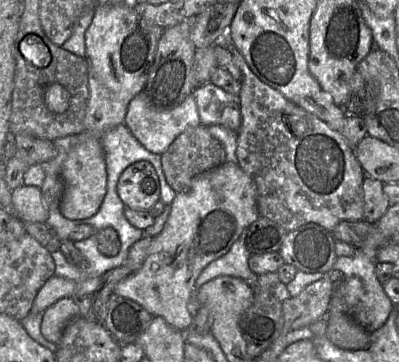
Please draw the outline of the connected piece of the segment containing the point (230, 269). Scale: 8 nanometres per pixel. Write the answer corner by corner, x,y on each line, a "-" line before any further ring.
244,230
223,256
210,262
201,271
195,283
196,290
206,282
222,275
238,277
250,284
255,284
258,276
248,266
250,256
245,244

